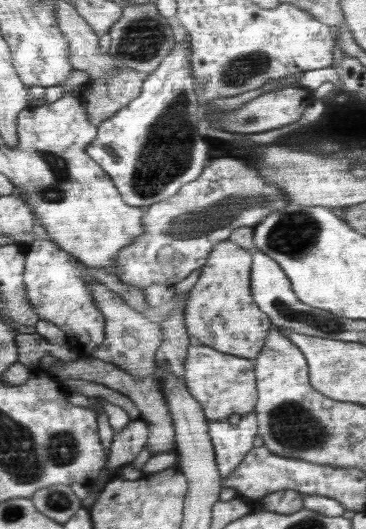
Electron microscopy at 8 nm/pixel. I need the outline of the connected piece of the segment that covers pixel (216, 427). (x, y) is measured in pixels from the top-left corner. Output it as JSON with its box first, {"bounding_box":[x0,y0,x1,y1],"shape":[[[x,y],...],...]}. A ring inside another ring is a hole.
{"bounding_box":[208,410,259,479],"shape":[[[255,410],[243,415],[238,425],[225,421],[209,421],[208,433],[215,446],[215,462],[221,479],[229,476],[243,461],[248,451],[253,449],[253,441],[258,433],[259,423]]]}

